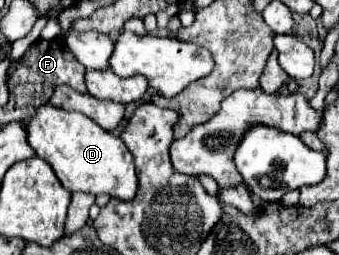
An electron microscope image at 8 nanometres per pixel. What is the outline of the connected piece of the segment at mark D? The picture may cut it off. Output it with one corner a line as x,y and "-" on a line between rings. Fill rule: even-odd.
51,104
39,106
35,116
25,122
27,142
35,154
47,160
57,174
59,182
69,192
109,194
111,198
129,200
137,194
137,174
133,156
119,136
97,126
89,116
81,112
67,112

